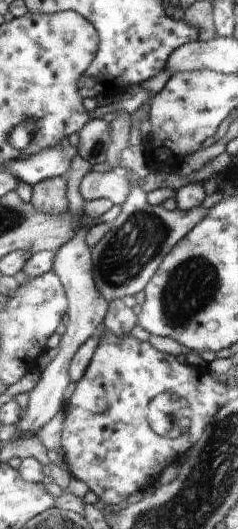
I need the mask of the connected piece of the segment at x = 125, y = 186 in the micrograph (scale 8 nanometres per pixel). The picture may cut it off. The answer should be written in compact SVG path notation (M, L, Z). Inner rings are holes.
M122 167L110 169L108 172L87 173L80 184L81 196L86 201L107 199L112 204L122 205L130 193L130 182L124 177Z

